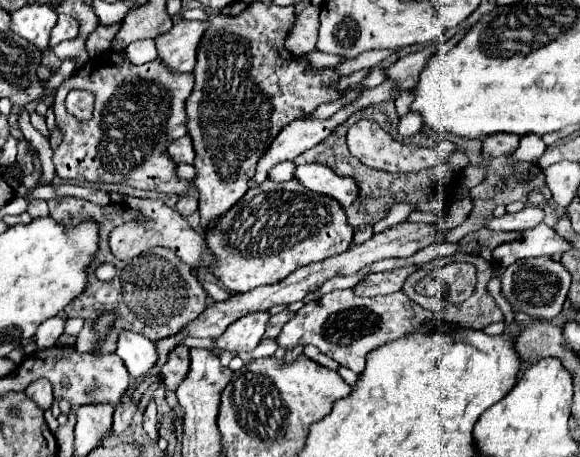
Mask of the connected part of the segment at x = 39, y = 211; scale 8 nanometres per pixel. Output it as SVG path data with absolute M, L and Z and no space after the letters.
M26 196L26 202L28 202L28 214L30 214L32 218L34 218L34 216L46 216L46 214L48 214L48 206L46 206L44 200Z

